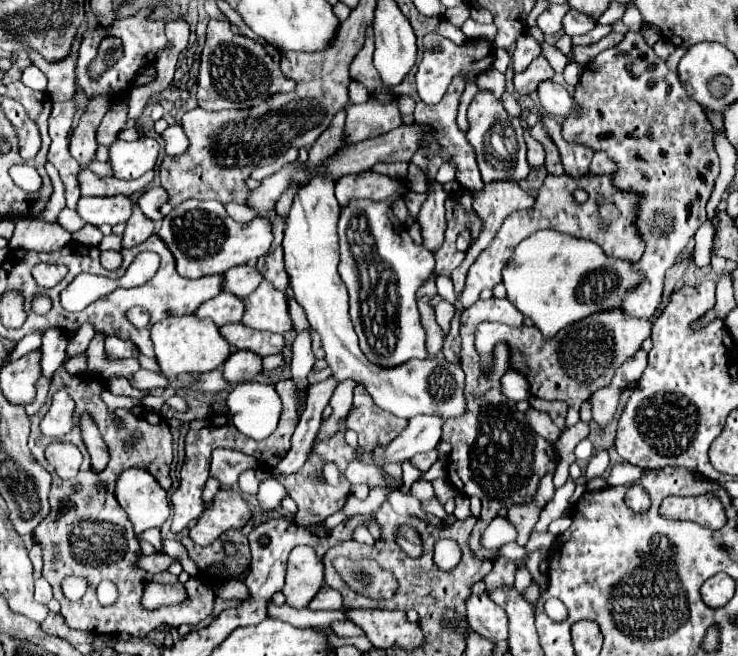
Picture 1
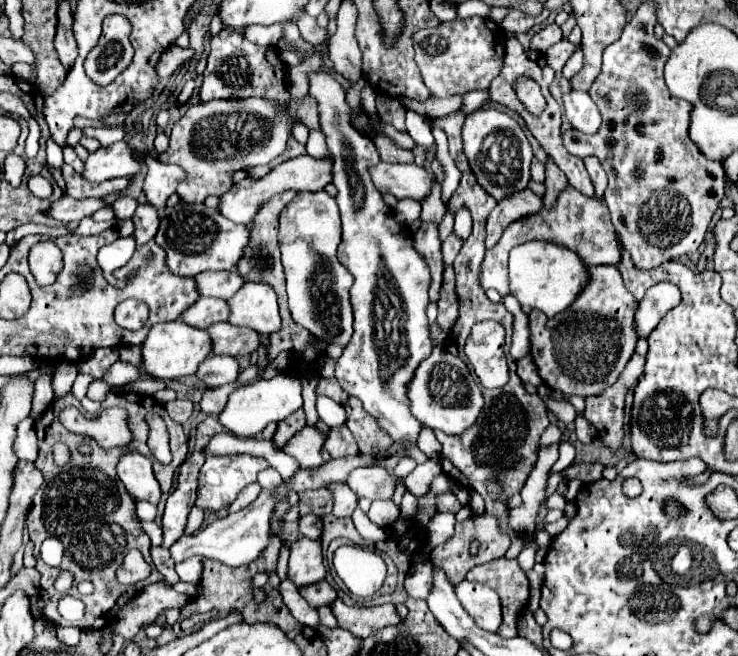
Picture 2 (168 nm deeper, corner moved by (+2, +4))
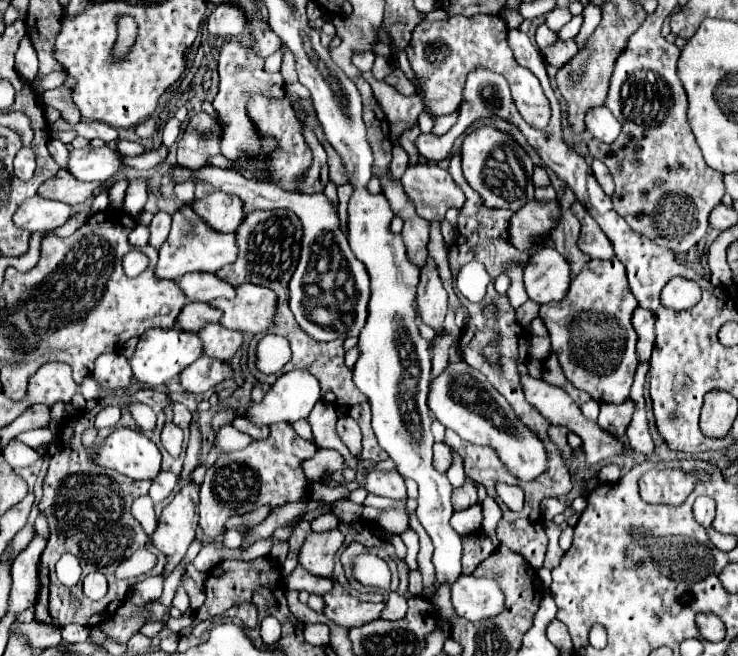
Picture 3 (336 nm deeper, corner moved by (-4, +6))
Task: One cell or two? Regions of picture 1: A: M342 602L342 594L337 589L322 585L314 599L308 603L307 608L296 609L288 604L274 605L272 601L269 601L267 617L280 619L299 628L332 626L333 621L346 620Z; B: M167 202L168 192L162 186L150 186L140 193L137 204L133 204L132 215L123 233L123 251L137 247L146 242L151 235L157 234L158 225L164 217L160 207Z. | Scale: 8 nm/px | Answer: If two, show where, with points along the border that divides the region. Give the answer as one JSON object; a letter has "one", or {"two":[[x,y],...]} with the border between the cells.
{"A":{"two":[[306,608],[314,610],[336,610],[342,608]]},"B":{"two":[[138,204],[139,208],[158,224]]}}

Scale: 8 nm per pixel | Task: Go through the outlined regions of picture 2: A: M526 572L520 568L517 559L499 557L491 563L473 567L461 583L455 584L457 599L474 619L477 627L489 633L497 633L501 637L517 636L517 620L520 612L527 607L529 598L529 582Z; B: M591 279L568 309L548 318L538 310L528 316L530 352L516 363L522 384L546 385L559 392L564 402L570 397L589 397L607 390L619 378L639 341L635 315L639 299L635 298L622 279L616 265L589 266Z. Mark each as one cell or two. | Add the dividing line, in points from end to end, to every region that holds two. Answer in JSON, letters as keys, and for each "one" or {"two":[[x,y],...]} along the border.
{"A":{"two":[[466,579],[487,584],[498,595],[502,618],[497,629],[498,631]]},"B":{"two":[[529,353],[536,372],[543,383]]}}

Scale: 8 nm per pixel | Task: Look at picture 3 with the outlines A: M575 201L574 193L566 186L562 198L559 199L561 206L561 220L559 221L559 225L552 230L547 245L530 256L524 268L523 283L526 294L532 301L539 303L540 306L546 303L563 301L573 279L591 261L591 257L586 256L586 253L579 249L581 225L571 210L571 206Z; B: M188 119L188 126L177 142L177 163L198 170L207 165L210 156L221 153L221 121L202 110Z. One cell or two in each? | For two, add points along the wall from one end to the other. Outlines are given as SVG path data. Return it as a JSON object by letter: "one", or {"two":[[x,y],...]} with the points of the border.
{"A":{"two":[[549,241],[565,258],[569,265],[569,274],[572,280]]},"B":"one"}

